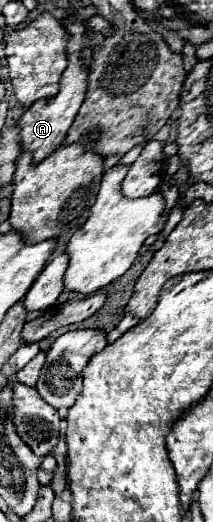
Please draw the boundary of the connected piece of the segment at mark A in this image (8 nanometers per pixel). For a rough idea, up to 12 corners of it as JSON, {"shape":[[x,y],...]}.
{"shape":[[82,22],[54,98],[34,102],[16,122],[22,152],[40,164],[58,150],[86,94]]}

